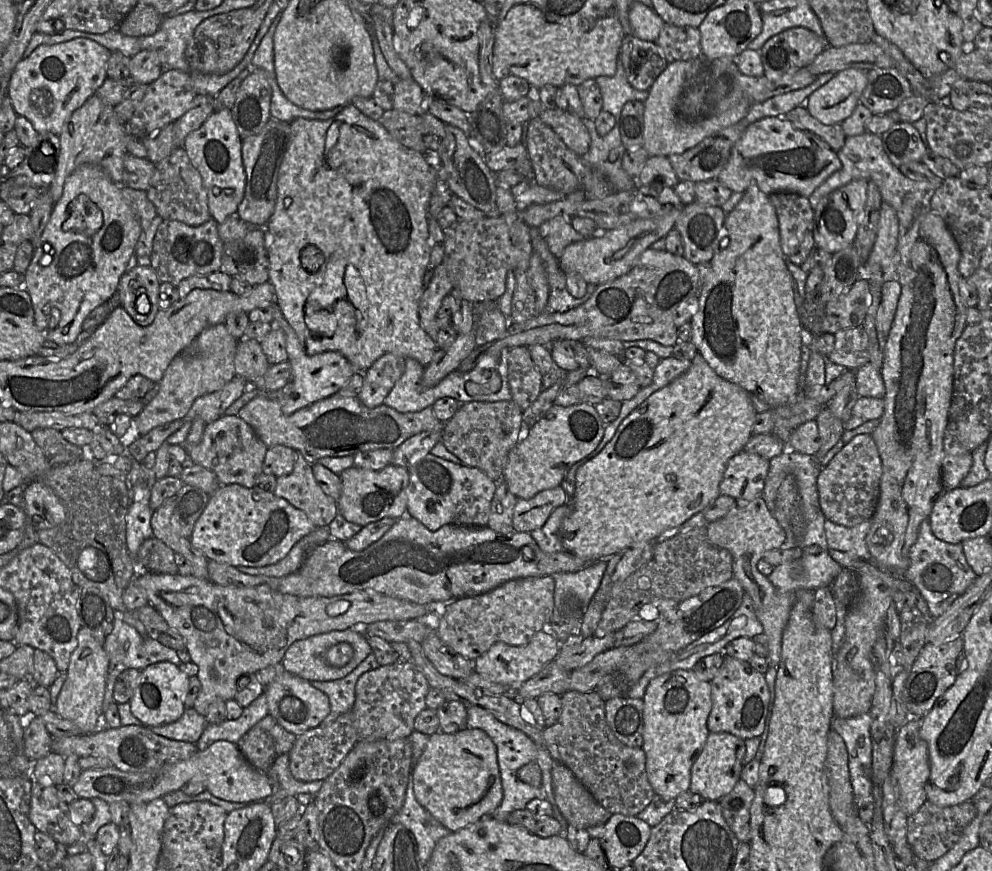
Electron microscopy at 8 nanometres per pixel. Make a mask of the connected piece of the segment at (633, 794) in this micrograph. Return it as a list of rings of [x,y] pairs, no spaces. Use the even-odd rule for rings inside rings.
[[[569,690],[561,695],[561,703],[562,712],[557,722],[543,729],[544,746],[551,757],[567,766],[612,815],[636,816],[649,805],[655,794],[646,772],[645,752],[641,747],[629,747],[616,738],[606,721],[605,701],[596,691],[581,693]]]

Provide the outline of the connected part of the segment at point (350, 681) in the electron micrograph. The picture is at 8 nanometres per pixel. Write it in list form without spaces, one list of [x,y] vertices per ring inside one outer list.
[[[369,654],[351,673],[333,681],[310,681],[316,689],[322,691],[329,698],[330,713],[318,727],[331,725],[344,713],[351,711],[355,703],[356,684],[366,672],[379,668],[380,665],[374,654]]]

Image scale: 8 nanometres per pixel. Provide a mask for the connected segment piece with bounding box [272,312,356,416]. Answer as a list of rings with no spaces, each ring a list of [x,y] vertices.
[[[282,312],[278,314],[278,319],[274,319],[272,324],[275,327],[281,328],[285,333],[288,361],[292,369],[291,382],[286,386],[288,389],[291,388],[291,396],[290,398],[283,400],[281,405],[284,415],[291,415],[319,400],[336,394],[355,374],[356,370],[354,367],[339,352],[328,351],[313,356],[307,355],[300,344],[296,333],[284,318]]]

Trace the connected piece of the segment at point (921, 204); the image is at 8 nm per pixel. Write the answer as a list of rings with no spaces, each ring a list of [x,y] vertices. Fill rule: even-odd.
[[[865,132],[861,135],[847,136],[844,146],[837,152],[842,163],[840,170],[832,174],[808,198],[813,207],[821,198],[853,180],[873,181],[879,188],[882,200],[896,211],[899,223],[899,236],[904,236],[910,229],[920,209],[929,208],[932,191],[927,184],[909,179],[891,162],[884,151],[882,138],[879,135]]]

